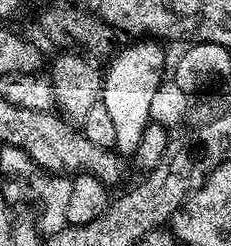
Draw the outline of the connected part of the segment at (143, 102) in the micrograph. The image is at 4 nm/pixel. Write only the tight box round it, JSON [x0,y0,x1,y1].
[101,38,167,157]

